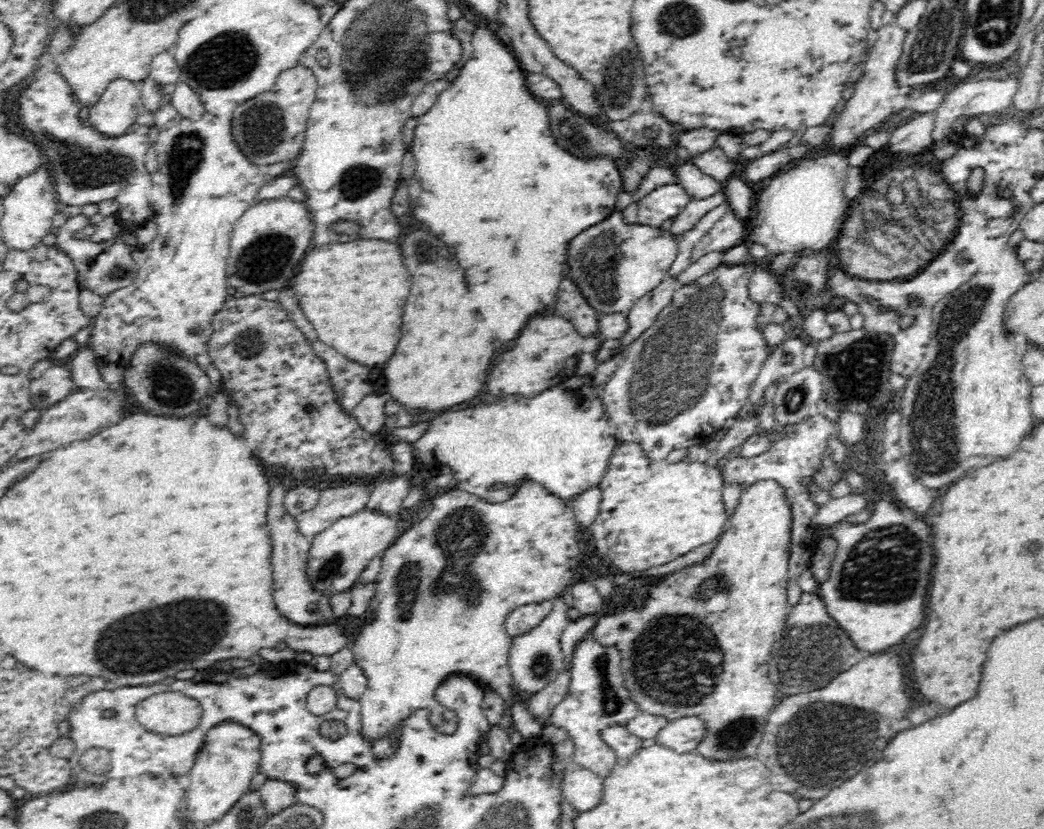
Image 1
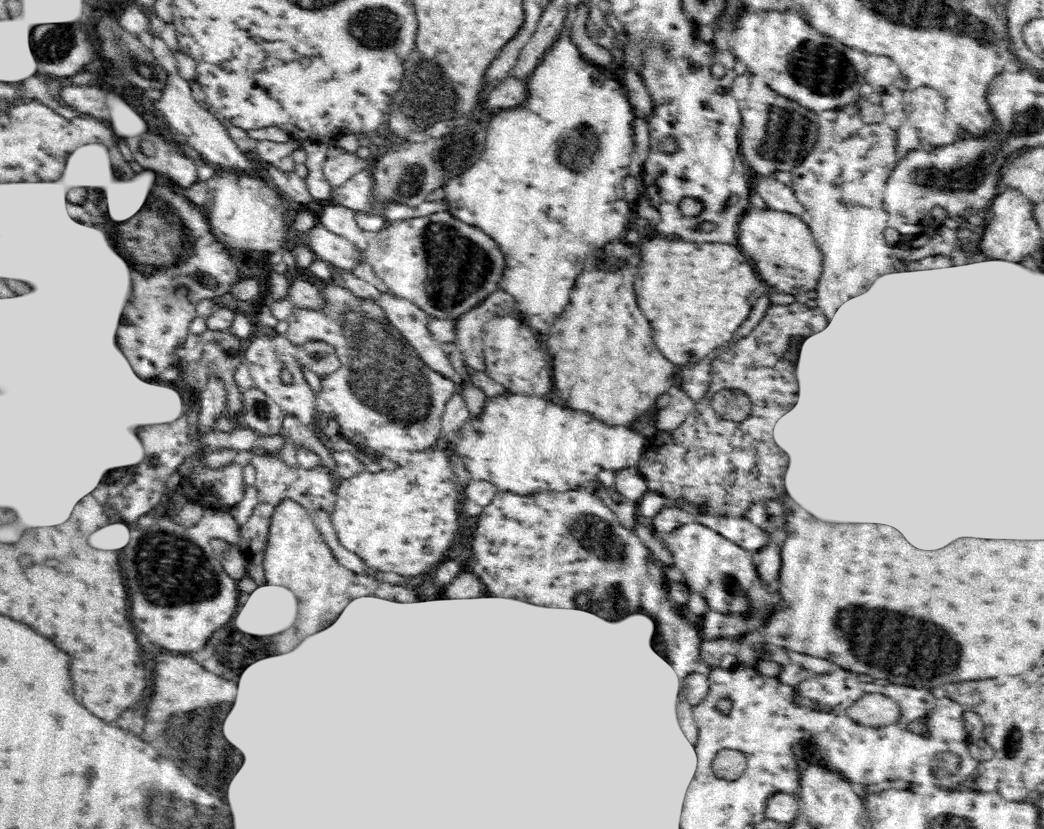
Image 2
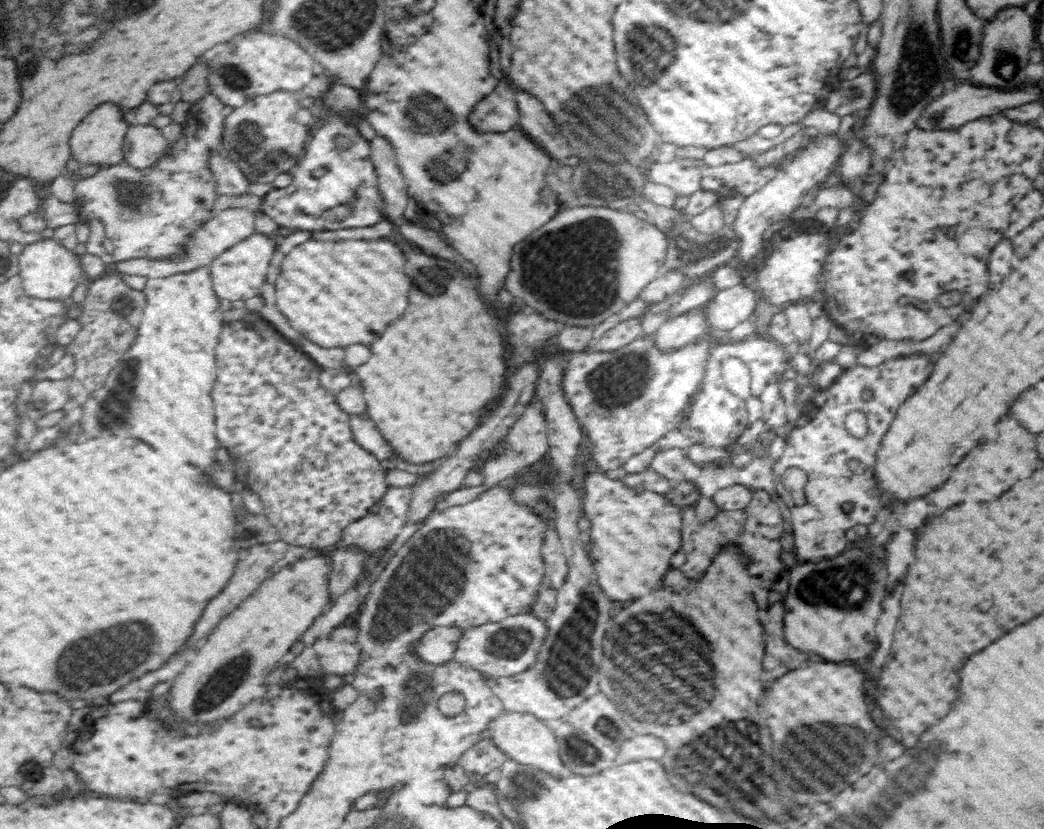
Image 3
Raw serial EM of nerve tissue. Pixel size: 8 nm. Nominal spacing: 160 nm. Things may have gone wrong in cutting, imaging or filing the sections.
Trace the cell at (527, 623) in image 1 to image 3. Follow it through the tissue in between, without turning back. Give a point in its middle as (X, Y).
(439, 646)

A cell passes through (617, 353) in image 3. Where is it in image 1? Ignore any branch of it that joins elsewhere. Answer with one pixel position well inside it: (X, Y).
(679, 383)

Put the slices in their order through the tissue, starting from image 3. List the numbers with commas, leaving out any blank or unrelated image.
3, 2, 1

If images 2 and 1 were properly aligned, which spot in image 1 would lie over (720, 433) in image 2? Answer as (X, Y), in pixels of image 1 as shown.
(323, 433)

